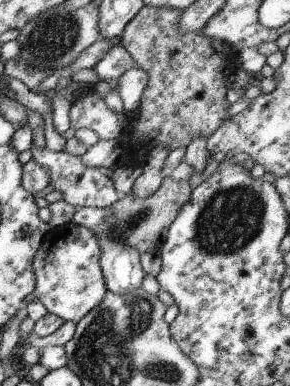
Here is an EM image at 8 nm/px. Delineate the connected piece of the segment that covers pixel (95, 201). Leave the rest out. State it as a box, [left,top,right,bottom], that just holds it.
[34,149,120,209]

